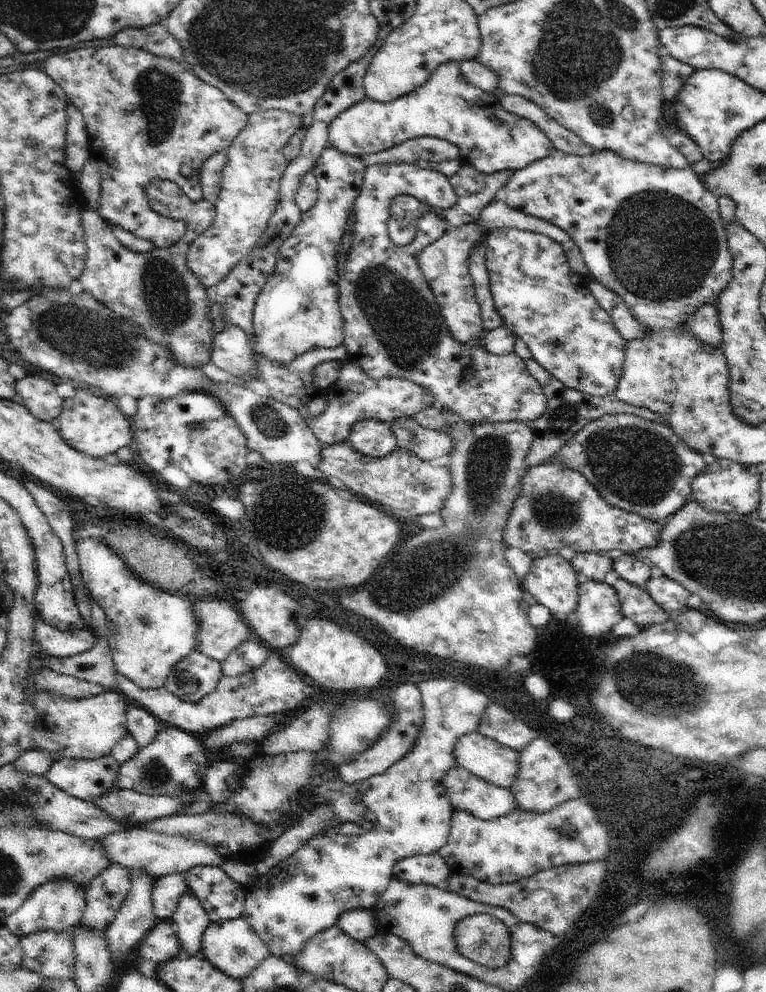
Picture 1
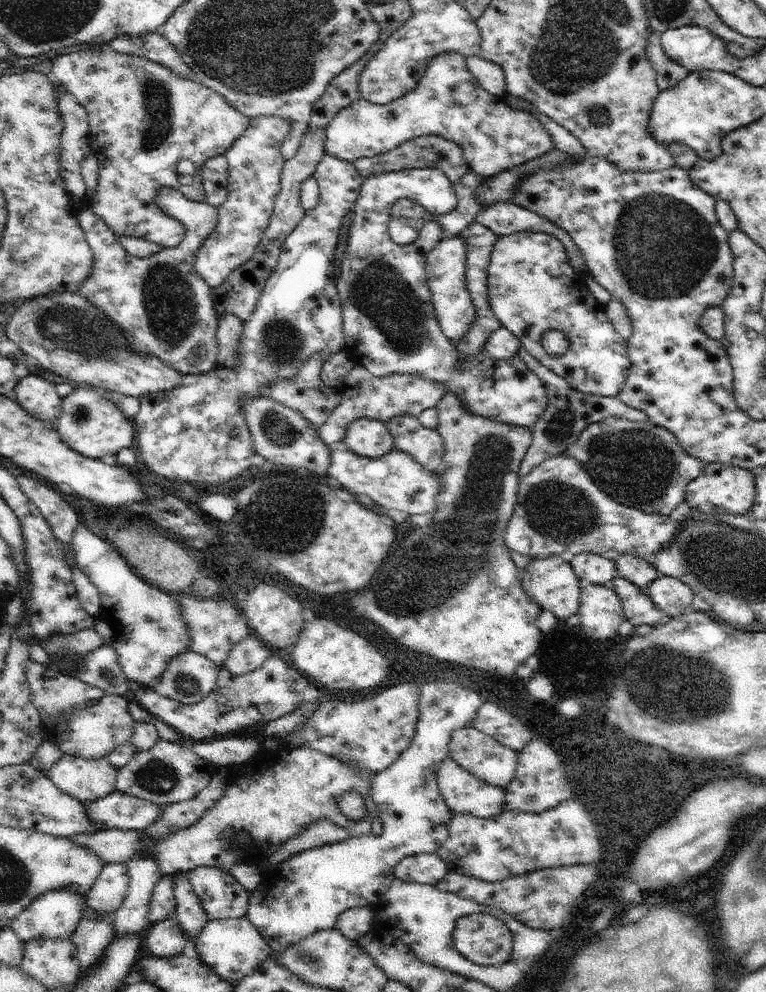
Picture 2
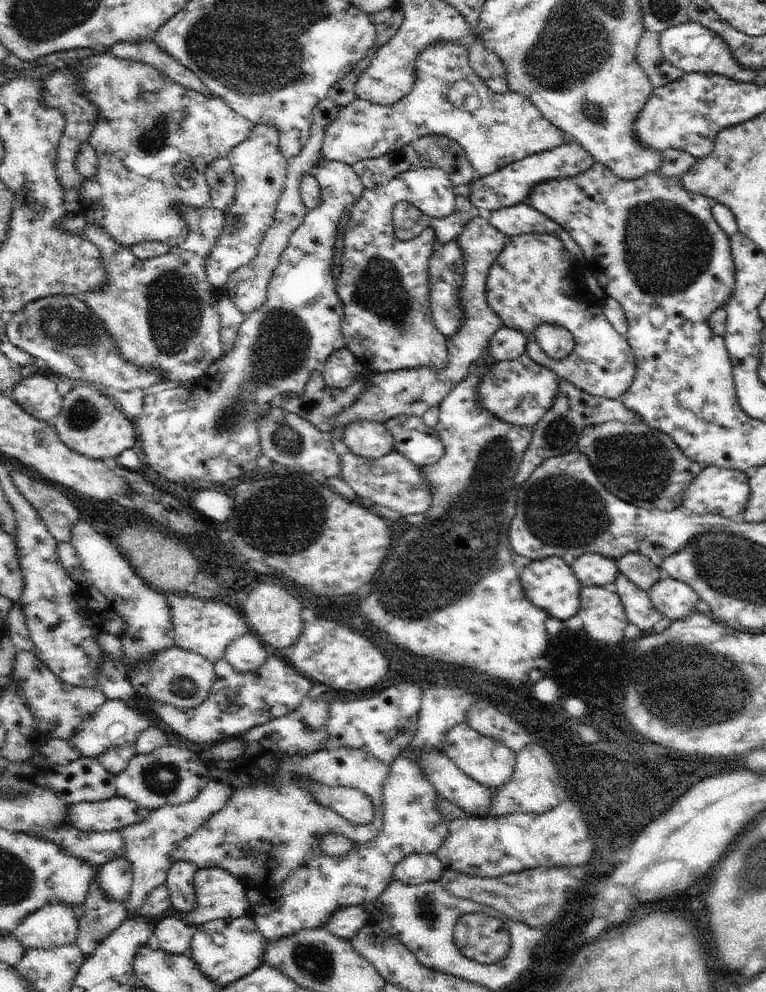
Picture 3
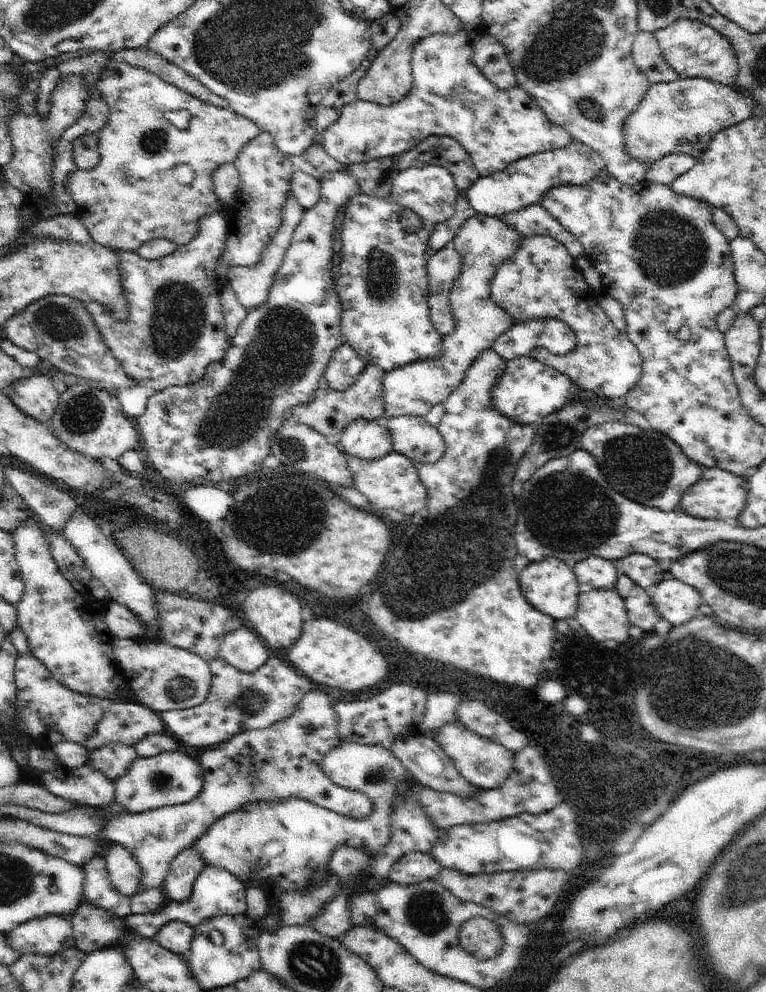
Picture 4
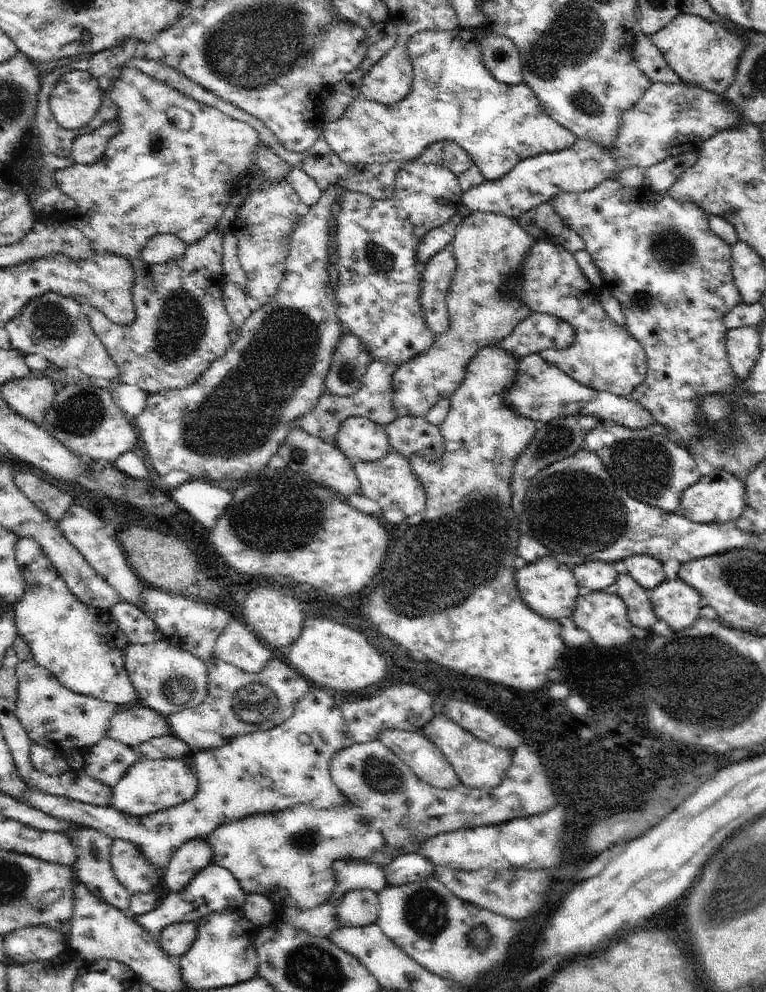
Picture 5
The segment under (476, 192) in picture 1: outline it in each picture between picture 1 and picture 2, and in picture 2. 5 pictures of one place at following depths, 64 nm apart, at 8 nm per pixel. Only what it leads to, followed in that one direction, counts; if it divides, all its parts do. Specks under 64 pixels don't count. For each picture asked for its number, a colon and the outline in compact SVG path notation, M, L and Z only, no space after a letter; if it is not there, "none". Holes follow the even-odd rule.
2: M469 172L469 174L461 176L461 180L459 180L457 184L453 184L455 198L457 198L457 206L453 208L453 212L449 212L449 214L445 214L445 216L431 216L431 214L425 212L425 208L417 206L413 200L397 200L397 202L393 204L391 216L389 216L389 236L391 236L391 240L393 240L397 246L407 246L407 244L415 242L415 238L417 238L419 232L421 232L421 228L423 228L425 222L429 222L431 218L433 218L435 224L441 226L443 238L449 240L449 238L453 238L453 236L463 234L463 230L465 230L473 220L477 220L479 214L481 214L481 210L483 210L483 206L477 206L477 198L475 198L475 188L477 188L483 180L485 180L485 178L479 176L479 174L475 174L475 172Z

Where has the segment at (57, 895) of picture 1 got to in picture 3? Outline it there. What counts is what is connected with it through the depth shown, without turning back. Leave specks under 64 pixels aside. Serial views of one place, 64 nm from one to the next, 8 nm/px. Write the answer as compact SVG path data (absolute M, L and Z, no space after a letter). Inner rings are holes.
M57 904L39 910L27 918L13 936L29 950L55 950L61 946L75 946L79 940L81 916L67 906Z

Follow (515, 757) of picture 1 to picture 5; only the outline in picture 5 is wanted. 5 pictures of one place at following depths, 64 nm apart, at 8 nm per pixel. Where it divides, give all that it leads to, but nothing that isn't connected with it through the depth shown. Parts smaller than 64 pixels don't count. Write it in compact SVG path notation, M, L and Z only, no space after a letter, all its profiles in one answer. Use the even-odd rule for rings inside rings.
M439 714L439 716L431 718L431 722L425 722L425 726L419 730L419 734L423 734L423 738L427 738L429 742L433 742L437 746L439 754L443 754L443 758L449 762L449 766L457 774L459 782L473 790L475 788L477 790L483 790L483 788L493 790L505 778L505 770L511 764L513 752L477 740L475 736L465 732L461 726L451 722L445 714Z

